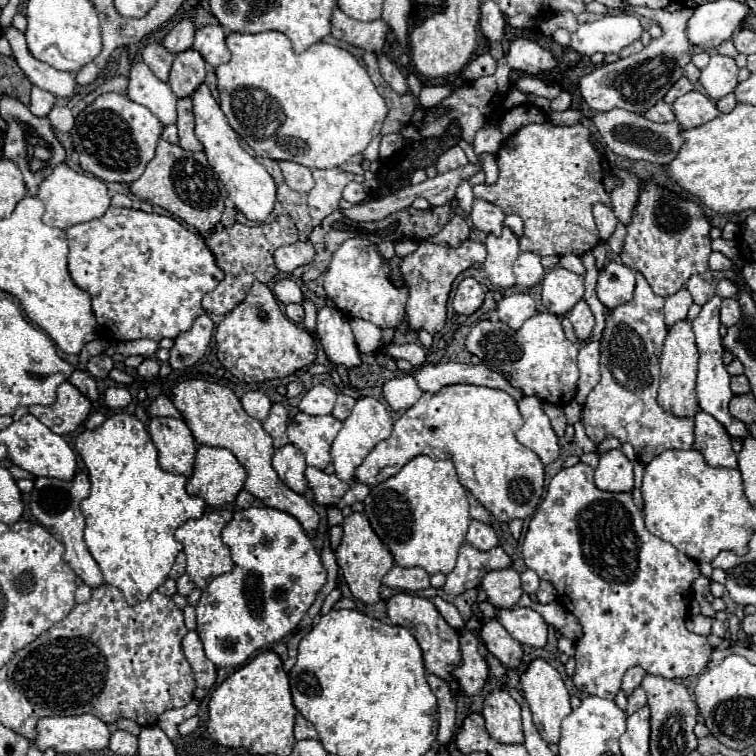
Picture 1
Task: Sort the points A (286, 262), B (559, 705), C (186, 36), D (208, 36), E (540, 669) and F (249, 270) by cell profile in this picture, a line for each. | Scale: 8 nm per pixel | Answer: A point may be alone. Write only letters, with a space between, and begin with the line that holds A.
A
B E
C
D
F

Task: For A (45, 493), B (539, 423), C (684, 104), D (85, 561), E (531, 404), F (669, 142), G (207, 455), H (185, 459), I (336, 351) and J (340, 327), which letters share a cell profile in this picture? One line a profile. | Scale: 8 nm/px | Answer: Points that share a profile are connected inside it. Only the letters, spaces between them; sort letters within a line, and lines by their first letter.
A D
B E
C
F
G
H
I J

